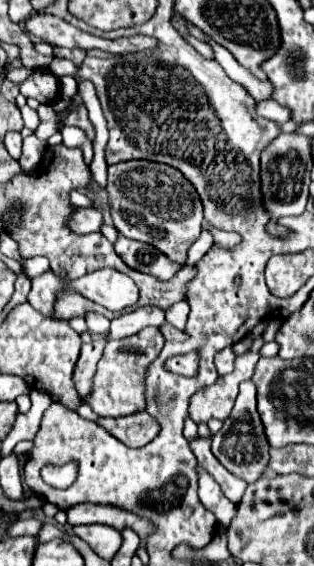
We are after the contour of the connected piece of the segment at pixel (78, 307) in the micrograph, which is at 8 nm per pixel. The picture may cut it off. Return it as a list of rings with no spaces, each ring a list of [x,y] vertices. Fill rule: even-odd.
[[[64,291],[64,293],[60,293],[60,297],[58,297],[58,301],[56,301],[56,317],[62,317],[62,319],[84,317],[84,315],[90,313],[90,311],[102,313],[102,315],[106,315],[108,319],[114,319],[114,317],[116,317],[116,313],[104,309],[102,305],[98,305],[98,303],[82,297],[82,295],[74,293],[74,291]]]

